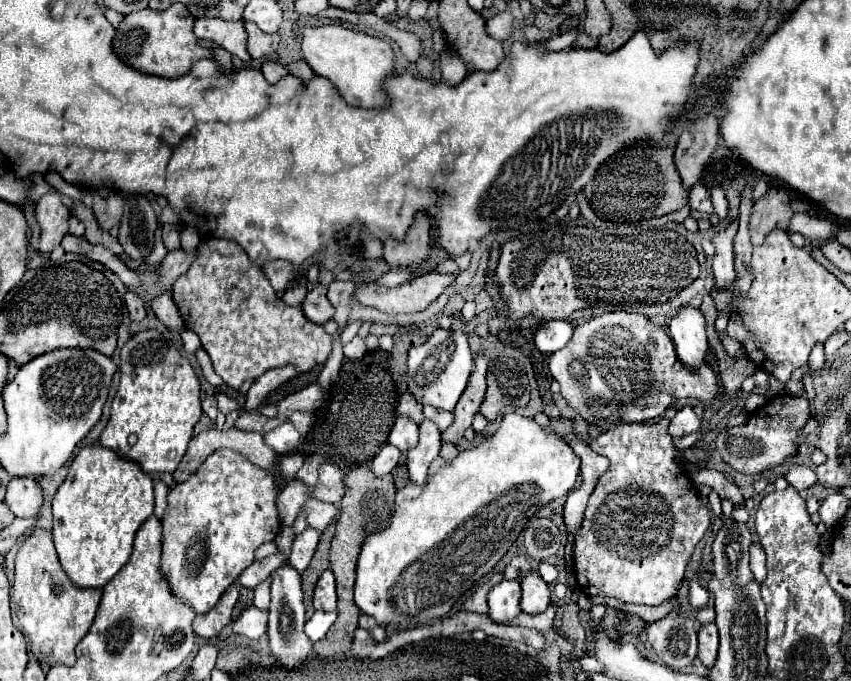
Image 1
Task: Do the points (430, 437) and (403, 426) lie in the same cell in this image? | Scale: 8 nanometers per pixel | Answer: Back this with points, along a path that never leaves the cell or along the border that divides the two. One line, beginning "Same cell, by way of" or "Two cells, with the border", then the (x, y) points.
Two cells, with the border (407, 454), (411, 449), (413, 449), (413, 447), (417, 446), (418, 438), (420, 435), (419, 425)

